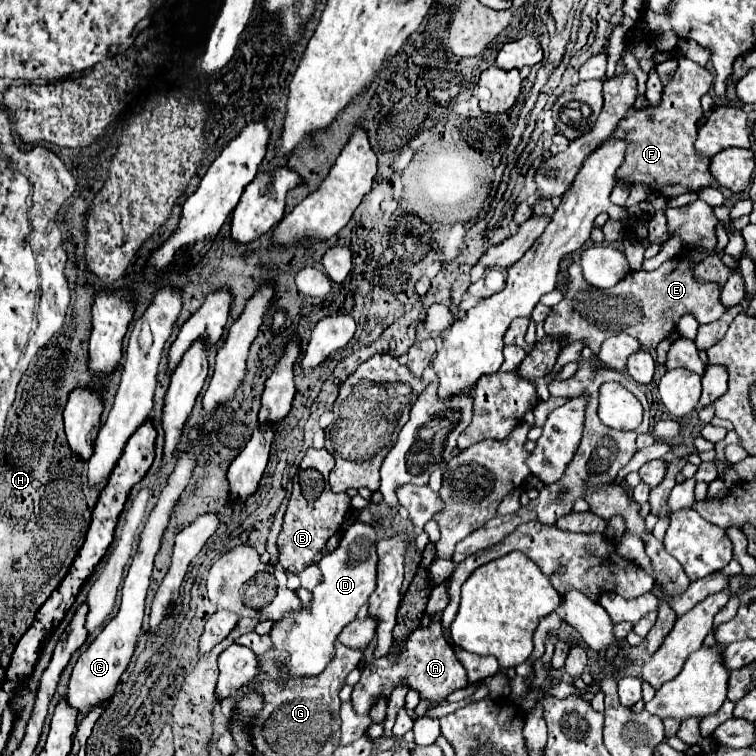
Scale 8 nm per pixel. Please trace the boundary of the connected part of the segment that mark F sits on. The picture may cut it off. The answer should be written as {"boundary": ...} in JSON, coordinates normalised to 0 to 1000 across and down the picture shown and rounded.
{"boundary":[[[899,78],[892,102],[876,120],[873,136],[868,142],[857,139],[852,144],[836,147],[815,165],[810,181],[828,187],[828,208],[820,218],[820,226],[815,226],[815,237],[849,242],[860,247],[865,255],[876,255],[884,263],[902,258],[907,253],[926,253],[931,247],[952,250],[960,263],[968,261],[966,253],[958,253],[958,247],[952,247],[942,237],[942,229],[937,226],[939,208],[926,205],[918,194],[923,173],[921,160],[929,155],[926,128],[937,123],[942,107],[944,99],[937,91],[921,86],[913,78]]]}

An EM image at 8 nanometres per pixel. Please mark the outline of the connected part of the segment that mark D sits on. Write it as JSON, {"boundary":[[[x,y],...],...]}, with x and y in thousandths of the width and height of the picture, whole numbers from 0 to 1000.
{"boundary":[[[476,689],[466,692],[452,705],[447,726],[442,726],[439,731],[429,731],[426,739],[421,742],[421,750],[426,755],[426,771],[413,779],[413,803],[402,806],[402,800],[399,800],[397,808],[386,808],[386,813],[376,813],[376,819],[362,824],[360,835],[354,837],[360,845],[360,856],[357,856],[357,861],[341,866],[341,893],[333,901],[328,901],[328,906],[339,903],[339,901],[344,901],[344,903],[347,901],[368,901],[370,903],[381,896],[415,896],[431,885],[431,880],[442,869],[444,843],[466,819],[471,819],[474,806],[487,795],[487,790],[497,779],[497,702],[495,702],[495,697],[487,692],[476,692]]]}

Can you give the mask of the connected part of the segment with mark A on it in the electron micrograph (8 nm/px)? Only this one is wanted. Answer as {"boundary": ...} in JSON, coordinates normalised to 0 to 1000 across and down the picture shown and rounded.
{"boundary":[[[569,821],[563,829],[553,829],[550,835],[545,835],[537,843],[534,851],[521,848],[519,866],[508,866],[503,872],[497,872],[492,880],[481,882],[476,901],[468,906],[468,914],[466,914],[466,933],[468,933],[471,943],[484,946],[503,922],[513,925],[516,917],[526,906],[550,911],[556,925],[566,927],[569,935],[582,933],[585,927],[590,927],[590,922],[598,914],[614,911],[619,906],[611,877],[603,872],[601,858],[585,840],[582,821]]]}

